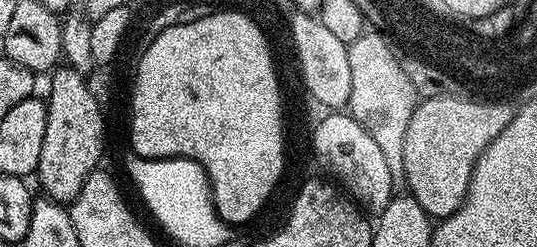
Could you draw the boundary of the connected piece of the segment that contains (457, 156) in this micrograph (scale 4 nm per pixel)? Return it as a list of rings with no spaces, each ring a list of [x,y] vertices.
[[[445,98],[416,102],[409,129],[405,129],[406,190],[432,220],[448,219],[461,206],[481,153],[490,146],[495,132],[510,125],[514,112]]]

